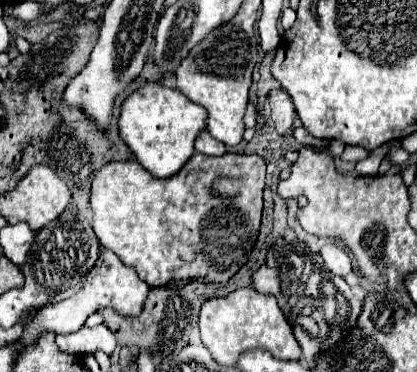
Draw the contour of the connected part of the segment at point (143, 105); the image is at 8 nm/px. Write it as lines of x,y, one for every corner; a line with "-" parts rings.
146,83
138,91
130,93
122,103
118,119
118,133
122,141
136,155
140,165
154,177
166,179
176,175
184,163
192,157
194,141
206,127
206,109
192,103
178,89
164,87
160,83

